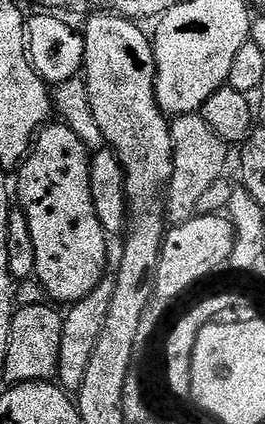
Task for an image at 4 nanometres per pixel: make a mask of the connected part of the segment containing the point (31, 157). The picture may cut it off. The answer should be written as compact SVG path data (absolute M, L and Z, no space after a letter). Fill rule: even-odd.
M48 124L39 131L32 147L31 153L23 160L23 165L18 167L19 174L19 194L17 190L17 198L21 203L23 214L29 220L29 232L33 236L33 248L37 248L37 268L35 269L35 278L40 286L47 291L48 299L54 300L56 303L64 302L70 304L85 300L85 296L89 296L89 292L93 292L93 288L97 288L97 284L102 282L105 277L103 269L107 266L107 241L109 235L104 230L101 220L97 220L97 212L93 208L93 192L91 191L91 160L89 151L85 143L78 138L77 133L73 132L66 124Z

